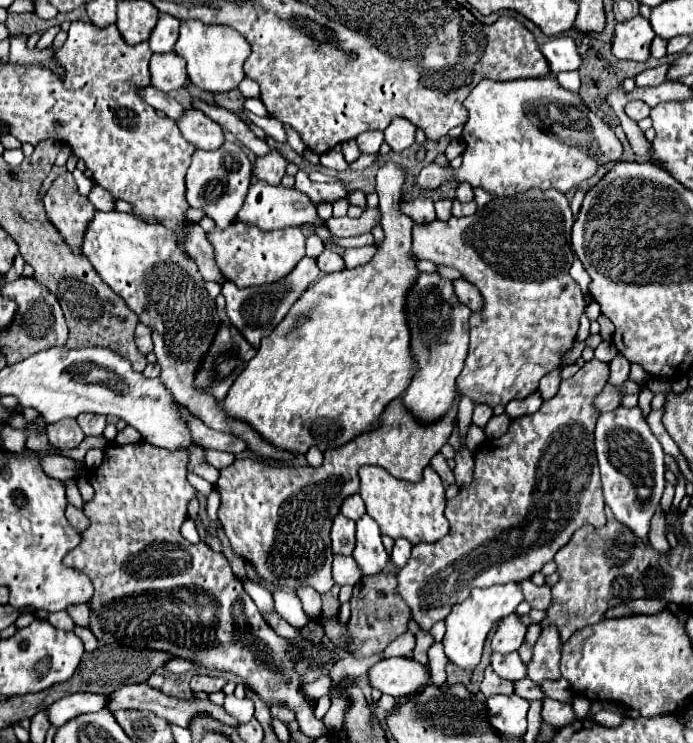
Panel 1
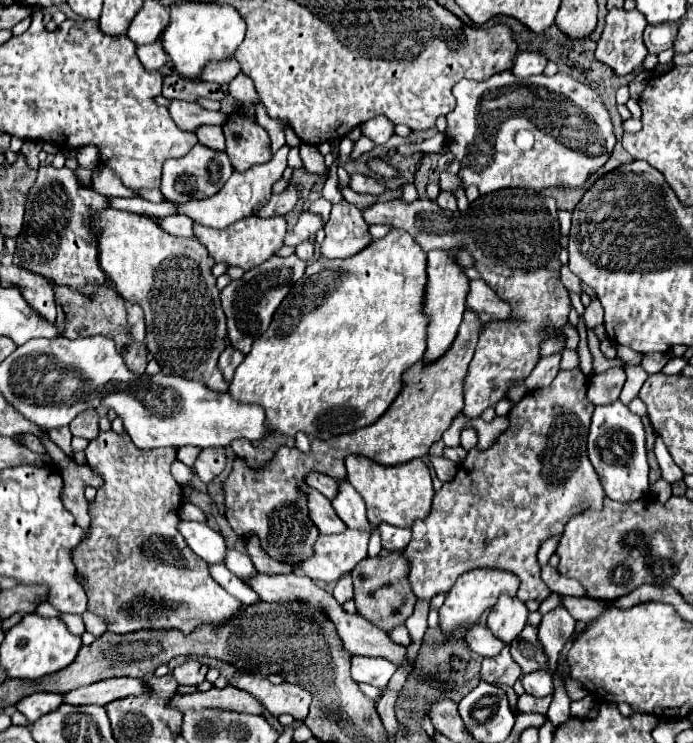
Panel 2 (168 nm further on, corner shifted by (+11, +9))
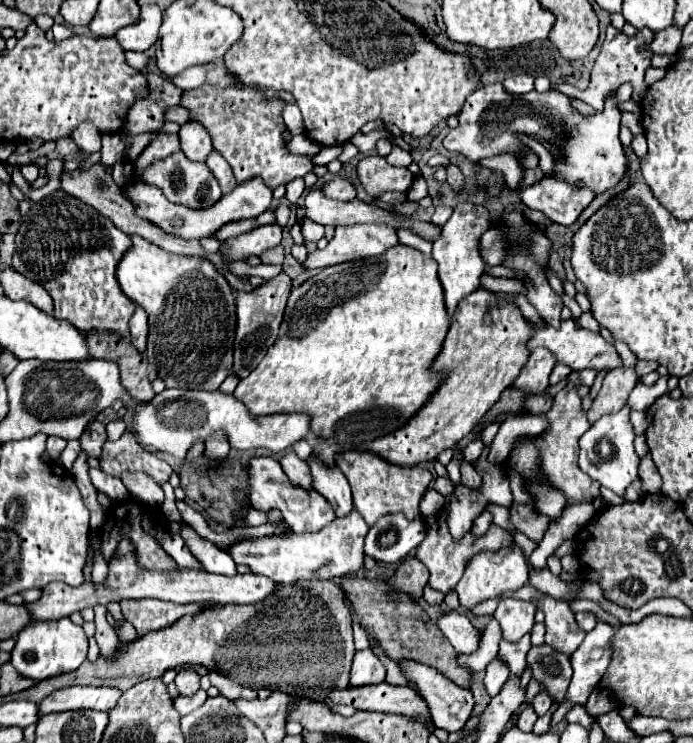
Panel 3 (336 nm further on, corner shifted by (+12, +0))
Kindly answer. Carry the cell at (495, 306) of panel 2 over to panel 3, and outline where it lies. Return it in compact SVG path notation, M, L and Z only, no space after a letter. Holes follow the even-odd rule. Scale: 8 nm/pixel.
M572 319L562 321L560 329L554 329L552 325L542 327L542 325L532 323L532 321L528 321L528 325L532 329L532 337L528 339L528 351L534 351L536 347L546 347L554 353L558 363L568 365L572 371L578 371L578 369L596 369L596 371L600 371L600 369L614 369L614 367L622 365L614 345L606 343L600 333L592 333L588 329L578 327Z

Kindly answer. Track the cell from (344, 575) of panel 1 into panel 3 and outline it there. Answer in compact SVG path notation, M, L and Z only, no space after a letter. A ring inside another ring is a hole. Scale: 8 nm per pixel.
M352 511L348 517L334 519L316 533L288 533L238 541L230 547L230 555L238 565L248 565L252 573L270 577L282 585L292 585L300 579L340 579L364 567L364 535L368 529L360 513Z

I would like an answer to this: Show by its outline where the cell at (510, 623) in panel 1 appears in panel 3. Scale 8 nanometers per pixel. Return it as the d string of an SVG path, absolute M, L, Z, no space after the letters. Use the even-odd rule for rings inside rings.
M502 599L498 609L494 611L494 619L500 623L504 641L518 641L526 633L530 633L534 625L536 607L530 601L518 599Z

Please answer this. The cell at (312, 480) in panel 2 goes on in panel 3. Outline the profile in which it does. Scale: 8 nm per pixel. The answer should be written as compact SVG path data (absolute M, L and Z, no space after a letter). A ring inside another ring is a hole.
M288 449L286 455L280 459L280 465L284 469L284 473L288 475L288 479L294 483L294 485L300 485L302 489L312 489L312 475L310 475L310 467L304 459L298 459L298 455Z

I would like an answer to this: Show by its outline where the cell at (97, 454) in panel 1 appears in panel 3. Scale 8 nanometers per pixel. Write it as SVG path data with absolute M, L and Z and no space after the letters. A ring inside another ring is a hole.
M70 441L70 443L66 445L66 449L64 449L64 453L60 453L60 461L56 461L56 463L60 463L60 465L66 467L66 469L70 469L72 463L76 461L78 453L80 453L80 445L78 445L78 441Z

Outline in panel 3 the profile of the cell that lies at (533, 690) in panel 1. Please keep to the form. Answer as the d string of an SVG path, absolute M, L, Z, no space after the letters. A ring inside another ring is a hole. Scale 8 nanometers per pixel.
M540 691L540 693L532 699L532 707L534 707L534 711L536 711L538 715L544 715L544 713L550 709L550 705L552 705L552 699L550 699L550 695L548 695L546 691Z

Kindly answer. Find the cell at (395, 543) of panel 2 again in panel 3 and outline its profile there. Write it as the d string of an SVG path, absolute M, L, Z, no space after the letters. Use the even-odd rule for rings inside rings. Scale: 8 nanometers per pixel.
M402 513L382 517L366 535L366 555L384 561L396 563L404 559L414 547L424 539L422 519L408 521Z

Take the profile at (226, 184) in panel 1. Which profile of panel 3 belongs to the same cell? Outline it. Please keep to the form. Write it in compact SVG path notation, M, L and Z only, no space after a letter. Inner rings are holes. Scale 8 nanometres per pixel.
M182 151L154 163L152 167L148 167L142 173L142 179L150 185L156 185L158 189L162 189L162 193L166 195L168 201L184 205L184 207L192 207L192 209L202 209L202 207L210 207L214 205L220 197L222 197L222 189L214 177L214 173L204 165L204 163L196 163L196 161L188 161L188 157L184 157Z

